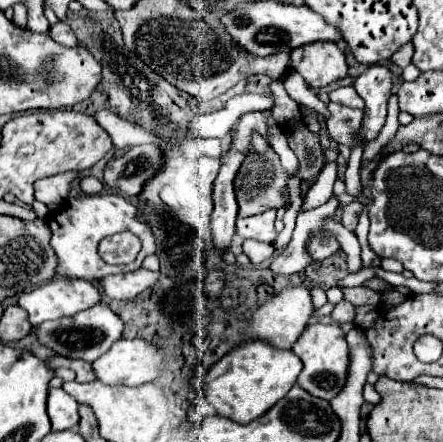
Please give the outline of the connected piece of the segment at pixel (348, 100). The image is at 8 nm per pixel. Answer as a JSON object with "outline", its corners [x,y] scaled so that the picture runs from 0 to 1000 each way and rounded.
{"outline":[[[763,195],[740,213],[745,231],[763,231],[790,244],[822,244],[822,226],[808,217],[808,208],[795,195]]]}

